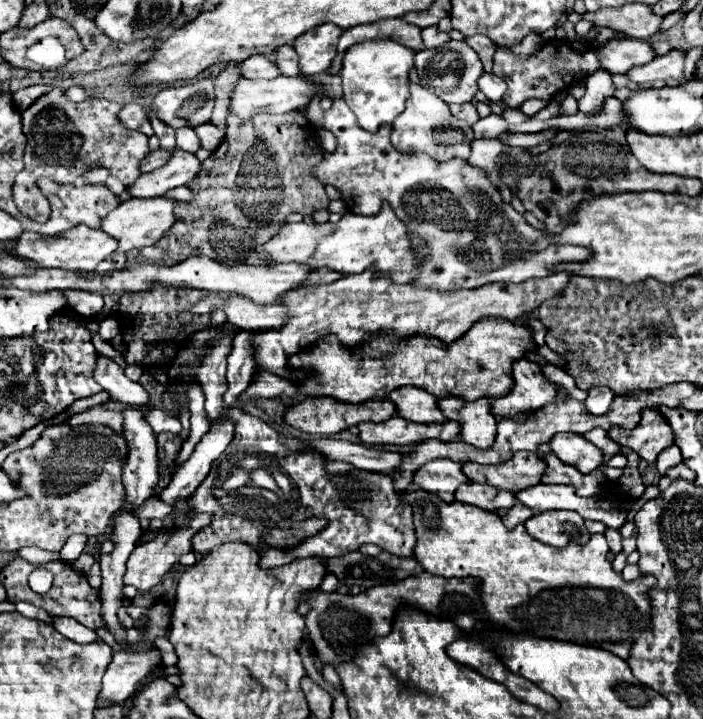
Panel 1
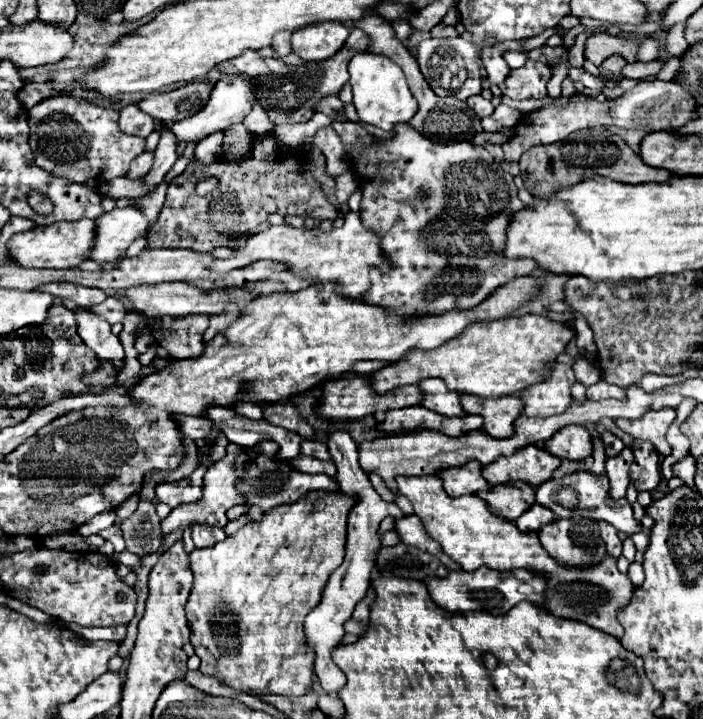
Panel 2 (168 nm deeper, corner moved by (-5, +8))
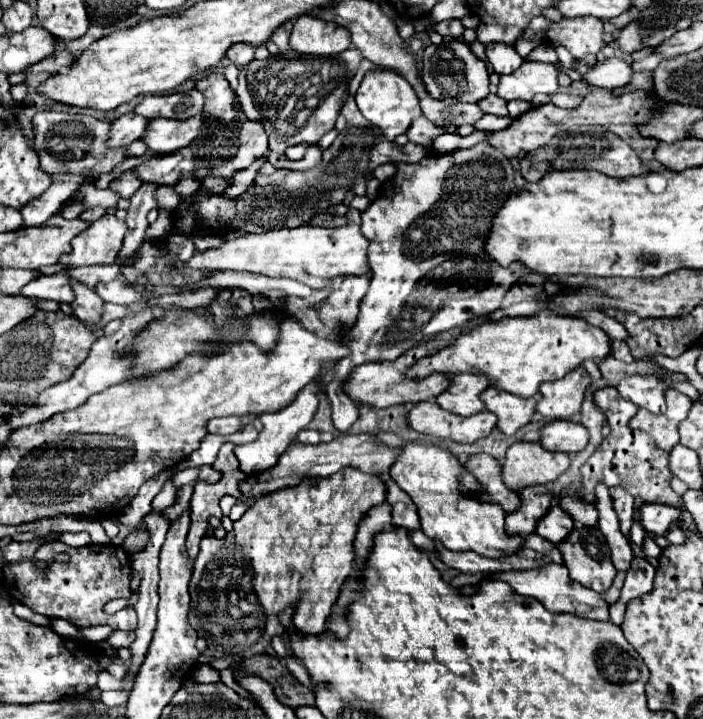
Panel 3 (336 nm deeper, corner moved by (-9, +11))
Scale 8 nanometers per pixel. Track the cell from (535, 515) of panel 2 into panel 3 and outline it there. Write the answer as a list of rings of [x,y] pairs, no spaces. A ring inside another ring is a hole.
[[[553,505],[551,511],[537,523],[537,535],[553,543],[561,543],[573,531],[573,519],[559,507]]]

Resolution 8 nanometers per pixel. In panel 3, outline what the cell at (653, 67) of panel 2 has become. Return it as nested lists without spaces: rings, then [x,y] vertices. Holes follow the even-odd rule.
[[[605,57],[593,69],[589,69],[585,75],[581,75],[581,79],[595,87],[615,89],[615,87],[627,85],[631,75],[633,75],[633,71],[631,71],[629,63],[625,63],[617,57]]]

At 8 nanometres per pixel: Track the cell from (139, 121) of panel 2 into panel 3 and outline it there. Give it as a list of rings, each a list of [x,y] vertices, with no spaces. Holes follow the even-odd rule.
[[[125,113],[123,117],[119,117],[117,121],[111,123],[111,131],[109,131],[107,145],[111,149],[127,147],[129,143],[133,143],[135,139],[139,139],[145,133],[147,123],[149,121],[145,117],[139,117],[135,113]]]

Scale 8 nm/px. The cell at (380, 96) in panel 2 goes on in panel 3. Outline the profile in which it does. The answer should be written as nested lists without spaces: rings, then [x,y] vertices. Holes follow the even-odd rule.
[[[381,69],[369,71],[357,89],[355,101],[363,117],[371,121],[375,127],[379,127],[389,141],[395,141],[399,135],[403,135],[409,129],[413,119],[421,117],[419,97],[415,89],[409,85],[409,81],[405,81],[405,77],[397,75],[395,71],[381,71]]]

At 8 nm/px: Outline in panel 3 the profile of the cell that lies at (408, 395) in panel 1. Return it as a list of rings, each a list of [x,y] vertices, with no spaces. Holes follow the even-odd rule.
[[[455,375],[447,391],[443,391],[435,401],[457,415],[475,415],[485,409],[481,393],[489,387],[489,377],[481,375]]]

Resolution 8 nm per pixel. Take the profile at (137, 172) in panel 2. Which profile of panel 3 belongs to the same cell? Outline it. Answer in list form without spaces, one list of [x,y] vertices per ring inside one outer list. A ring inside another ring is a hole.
[[[125,171],[125,173],[121,173],[117,179],[113,179],[109,187],[111,187],[119,197],[123,197],[123,199],[131,199],[131,195],[141,187],[141,181],[137,179],[135,173]]]

